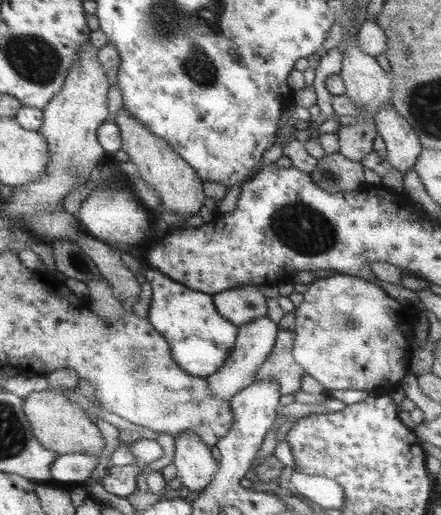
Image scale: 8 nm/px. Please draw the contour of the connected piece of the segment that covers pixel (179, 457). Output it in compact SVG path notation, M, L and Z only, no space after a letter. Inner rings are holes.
M187 432L179 437L175 437L175 448L172 463L177 468L176 477L185 488L189 489L190 493L200 493L213 480L218 469L218 463L211 454L210 446L204 444L200 437Z

